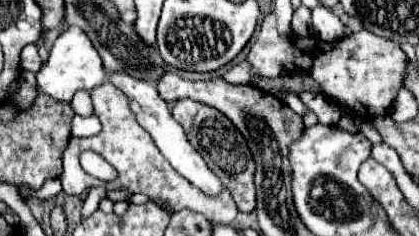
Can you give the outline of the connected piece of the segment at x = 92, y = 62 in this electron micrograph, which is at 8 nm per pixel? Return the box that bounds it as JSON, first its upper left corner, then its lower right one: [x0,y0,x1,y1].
[37,26,105,100]

